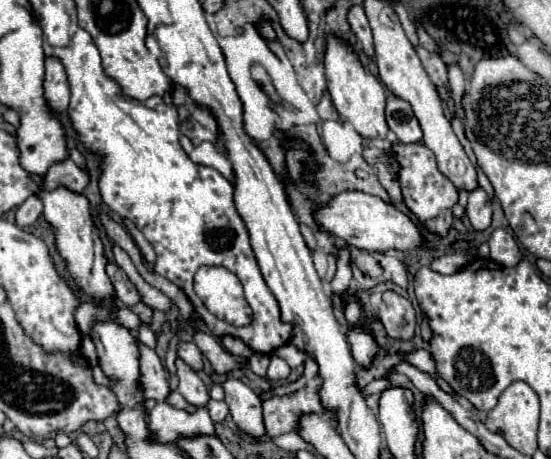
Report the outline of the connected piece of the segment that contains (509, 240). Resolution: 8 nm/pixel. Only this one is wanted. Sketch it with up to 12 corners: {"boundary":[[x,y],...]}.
{"boundary":[[506,230],[488,240],[490,258],[514,268],[522,260],[518,242]]}

